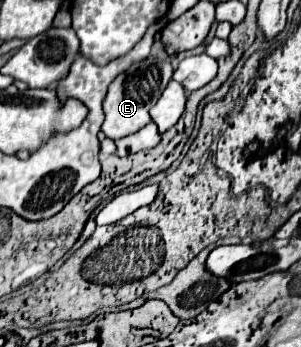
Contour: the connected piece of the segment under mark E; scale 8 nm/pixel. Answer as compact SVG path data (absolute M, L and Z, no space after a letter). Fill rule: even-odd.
M150 54L146 60L142 62L134 62L126 72L118 74L118 78L114 78L114 82L110 82L106 98L102 100L102 108L104 108L104 122L102 122L102 132L106 134L106 138L110 140L118 140L124 138L128 134L138 132L142 126L146 126L150 122L148 110L150 106L154 106L154 102L160 98L160 94L164 92L166 84L172 78L172 64L166 60L160 60L158 56Z

